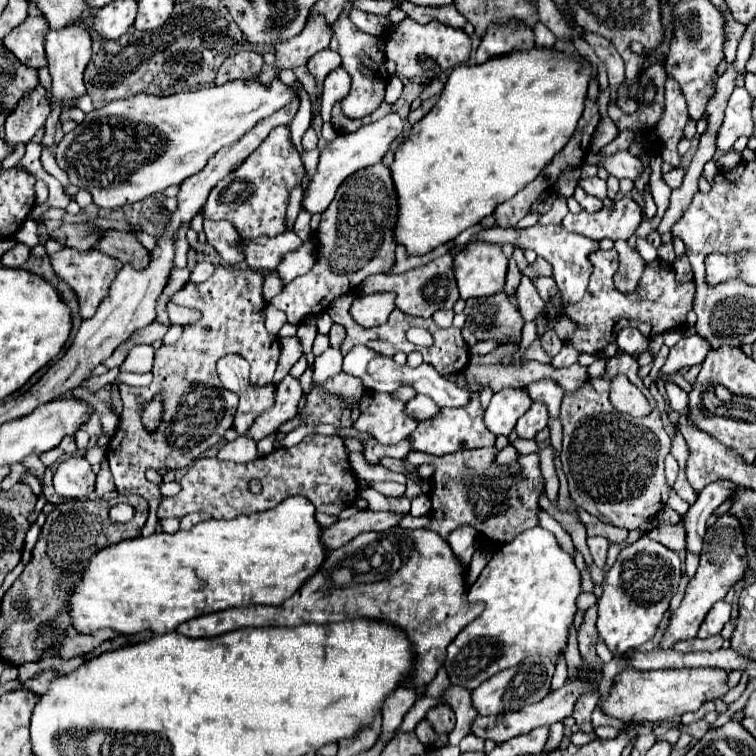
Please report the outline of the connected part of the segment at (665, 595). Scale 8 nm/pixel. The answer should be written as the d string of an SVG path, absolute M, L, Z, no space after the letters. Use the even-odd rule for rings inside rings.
M641 538L619 552L615 564L605 572L601 584L603 594L597 598L597 630L601 640L615 656L621 656L627 650L633 650L653 638L665 610L669 608L671 596L677 592L679 580L679 556L655 540Z

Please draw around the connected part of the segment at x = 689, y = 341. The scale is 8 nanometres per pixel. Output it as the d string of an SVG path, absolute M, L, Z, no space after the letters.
M683 336L669 352L667 362L663 366L663 374L675 374L681 368L691 368L705 360L709 352L709 344L701 336Z

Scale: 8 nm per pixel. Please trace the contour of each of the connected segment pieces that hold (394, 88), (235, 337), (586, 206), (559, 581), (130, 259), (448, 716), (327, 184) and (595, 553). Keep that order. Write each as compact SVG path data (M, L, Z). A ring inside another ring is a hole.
M392 76L387 84L385 100L388 103L395 103L403 90L403 83L398 76Z
M215 268L209 280L203 284L185 284L171 296L173 304L189 306L201 312L201 320L183 330L181 340L167 346L163 344L155 352L153 382L147 388L133 388L119 384L123 412L119 430L109 442L107 462L111 466L115 488L119 494L139 494L149 502L149 518L141 536L151 536L157 522L157 506L163 498L158 485L149 483L145 472L149 468L185 468L191 466L201 452L217 444L225 430L233 424L233 412L237 408L237 396L223 390L217 376L217 360L227 354L239 354L251 364L251 384L267 386L273 380L279 362L279 338L265 330L265 306L261 294L263 274L239 268ZM157 390L165 392L165 416L155 434L149 434L139 418L143 402L151 400Z
M575 188L575 200L579 202L579 206L583 208L583 210L587 210L587 212L595 212L595 210L601 210L603 208L603 202L599 200L599 198L595 198L595 196L589 196L585 190L581 190L581 188Z
M541 526L531 528L519 534L511 544L501 546L493 558L487 562L483 572L479 574L477 582L467 590L467 602L483 602L483 612L459 632L459 636L449 644L445 670L453 686L461 686L467 690L475 690L481 682L491 678L493 674L517 666L531 654L541 654L549 658L557 658L563 654L561 650L567 644L567 632L573 624L577 612L577 596L581 592L581 576L573 562L573 558L563 552L555 540L555 536Z
M107 230L97 244L97 250L121 260L123 264L131 264L133 268L147 268L149 252L143 244L129 232Z
M439 704L427 712L427 720L431 722L431 726L435 728L437 734L449 734L455 724L455 714L449 706Z
M393 112L393 114L387 114L385 118L373 122L373 124L367 124L363 128L359 128L359 132L351 132L351 134L339 134L335 140L331 140L323 150L321 150L321 156L319 156L319 164L317 164L317 172L309 178L309 186L303 194L303 200L301 200L301 206L309 212L309 214L321 214L325 212L325 208L331 204L339 184L351 174L351 172L357 172L361 168L367 168L369 164L377 164L381 162L383 154L387 152L389 144L401 134L403 130L403 122L401 118Z
M593 536L593 538L587 538L587 546L589 546L589 552L593 556L595 566L603 568L605 566L605 558L607 558L609 542L603 536Z

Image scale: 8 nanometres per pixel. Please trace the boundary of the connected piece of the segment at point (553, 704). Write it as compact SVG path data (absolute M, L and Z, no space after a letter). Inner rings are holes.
M567 680L559 690L553 690L549 696L545 696L539 704L531 704L527 708L521 708L519 712L507 712L503 716L477 716L471 724L471 734L477 736L477 738L483 738L483 740L493 740L495 744L501 744L501 742L507 742L515 736L521 736L521 734L527 734L531 732L533 728L539 728L539 726L551 726L555 722L561 722L563 718L571 716L573 712L573 706L577 702L577 698L583 694L583 692L589 692L591 690L591 684L585 682L585 680Z

